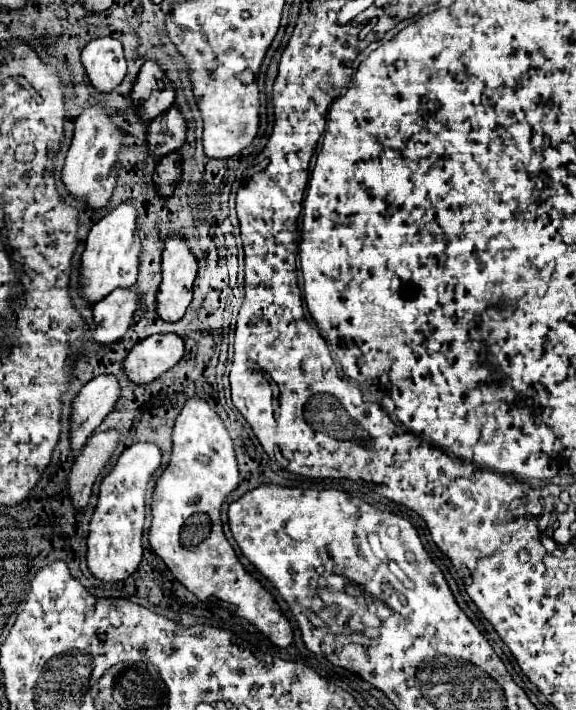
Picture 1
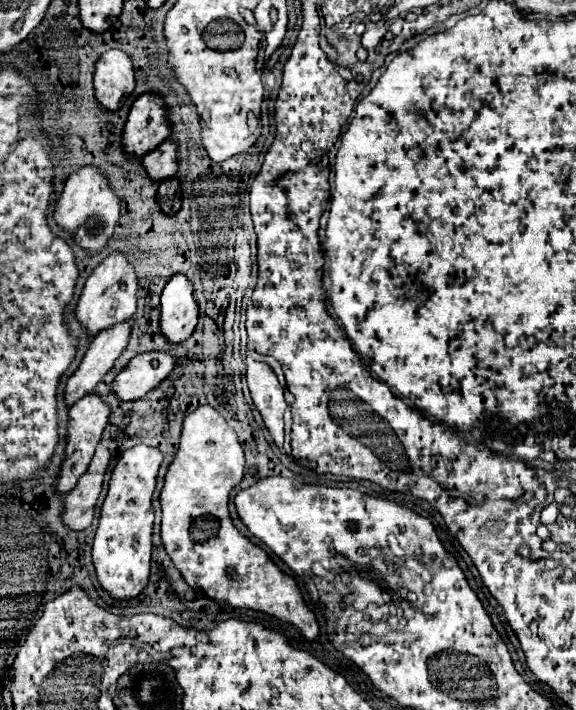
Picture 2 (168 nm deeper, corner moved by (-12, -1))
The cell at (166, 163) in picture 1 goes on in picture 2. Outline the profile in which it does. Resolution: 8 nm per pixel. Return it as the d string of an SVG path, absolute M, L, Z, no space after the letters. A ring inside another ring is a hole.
M176 177L172 179L164 179L164 183L158 185L158 203L160 209L166 215L174 215L178 213L180 205L182 205L182 197L180 197L180 181Z

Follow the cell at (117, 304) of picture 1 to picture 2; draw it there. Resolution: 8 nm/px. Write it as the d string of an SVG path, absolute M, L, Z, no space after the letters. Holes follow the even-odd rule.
M126 319L124 323L118 323L108 327L106 331L100 331L92 339L80 367L74 371L74 375L66 383L68 405L74 405L80 397L94 391L98 381L112 369L114 361L126 349L130 331L132 331L132 321Z

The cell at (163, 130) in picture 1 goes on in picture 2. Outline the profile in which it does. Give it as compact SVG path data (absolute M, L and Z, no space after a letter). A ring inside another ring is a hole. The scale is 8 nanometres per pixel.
M168 137L168 141L160 143L152 151L148 151L148 155L142 157L142 165L146 167L148 175L154 181L174 177L178 171L178 143L176 143L176 139Z

